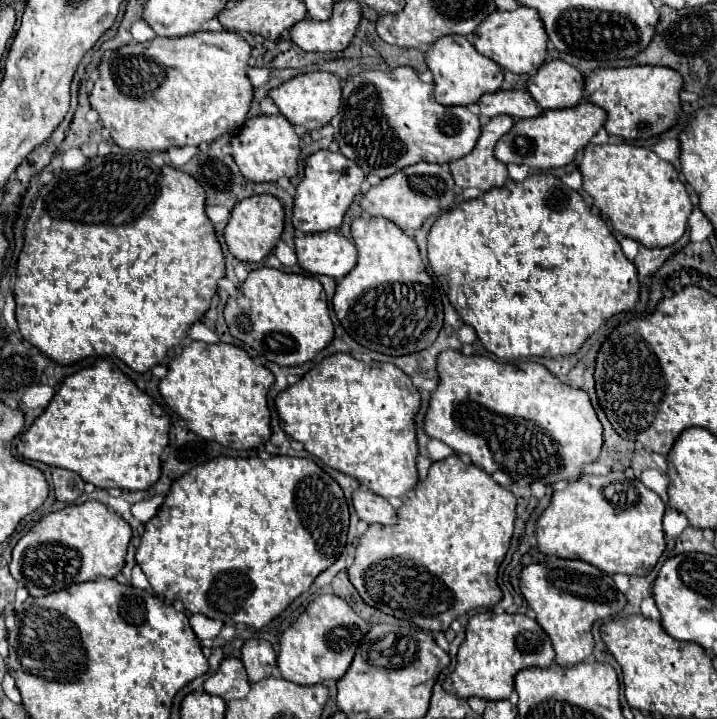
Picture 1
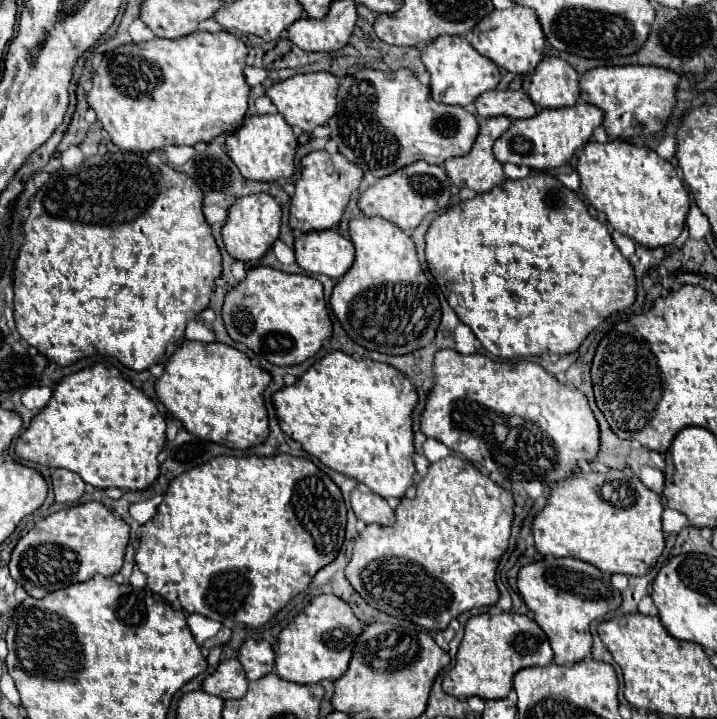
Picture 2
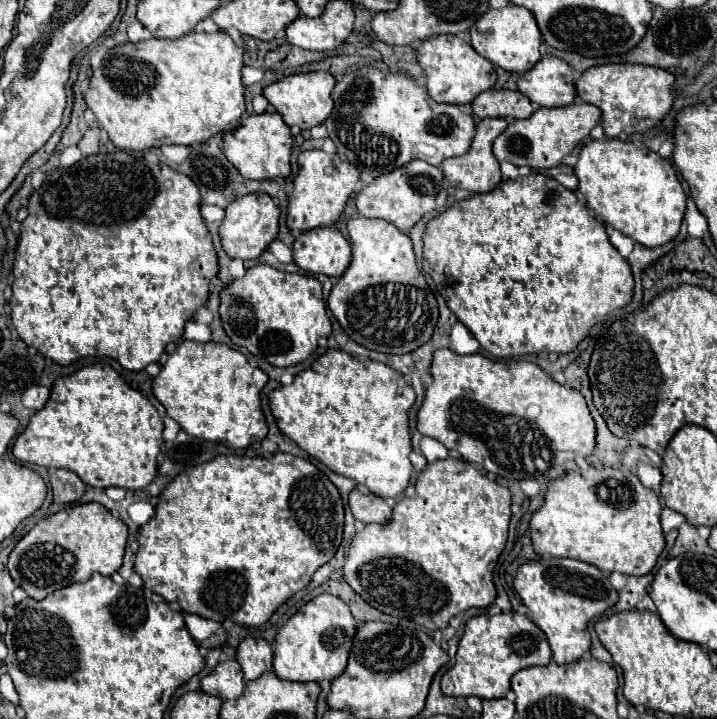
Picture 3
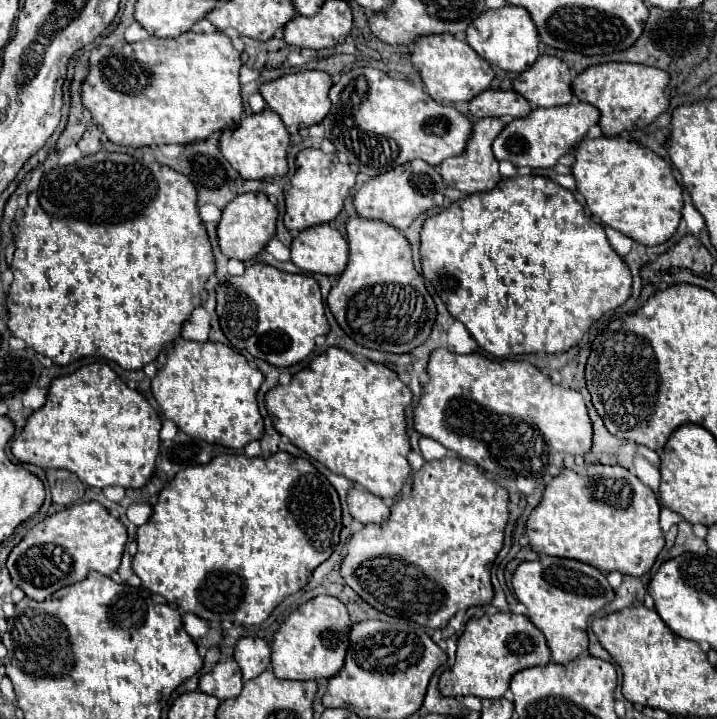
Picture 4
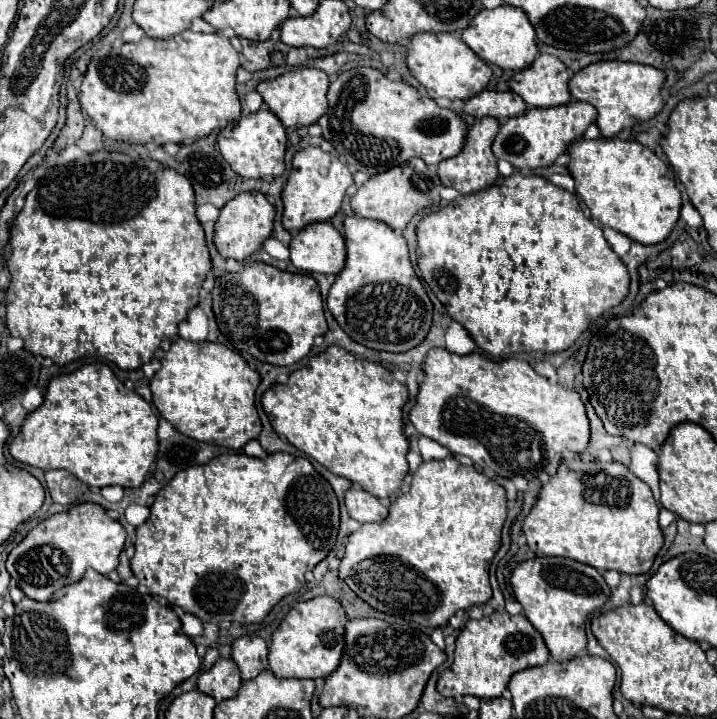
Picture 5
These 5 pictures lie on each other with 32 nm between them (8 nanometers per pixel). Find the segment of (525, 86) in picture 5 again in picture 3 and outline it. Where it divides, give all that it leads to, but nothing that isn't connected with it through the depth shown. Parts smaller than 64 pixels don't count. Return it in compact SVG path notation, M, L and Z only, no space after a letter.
M542 56L534 68L518 78L516 84L536 108L568 106L576 98L574 72L556 56Z

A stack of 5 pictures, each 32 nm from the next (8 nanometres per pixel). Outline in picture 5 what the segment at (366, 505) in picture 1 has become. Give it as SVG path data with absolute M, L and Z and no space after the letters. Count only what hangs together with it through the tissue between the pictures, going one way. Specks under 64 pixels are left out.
M350 488L344 494L344 504L348 508L350 518L354 518L356 522L362 522L362 524L380 522L388 514L388 508L382 506L378 498L374 498L372 494L368 494L366 490L360 490L360 488Z

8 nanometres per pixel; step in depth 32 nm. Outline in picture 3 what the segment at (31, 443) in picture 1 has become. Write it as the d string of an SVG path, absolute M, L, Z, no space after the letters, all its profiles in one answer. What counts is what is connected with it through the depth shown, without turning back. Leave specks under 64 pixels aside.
M96 362L80 368L70 376L62 376L52 384L50 398L42 410L38 410L26 430L16 438L12 454L22 462L32 462L44 468L66 468L80 476L80 480L94 488L120 486L140 490L148 486L156 476L156 456L162 446L162 418L150 400L138 390L130 388L120 374L104 362Z

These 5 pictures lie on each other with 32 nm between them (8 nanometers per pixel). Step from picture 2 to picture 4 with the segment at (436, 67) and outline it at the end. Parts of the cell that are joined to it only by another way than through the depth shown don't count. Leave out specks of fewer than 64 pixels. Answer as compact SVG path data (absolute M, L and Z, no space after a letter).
M428 34L418 36L414 40L414 48L410 50L410 62L418 70L426 92L434 100L448 100L448 102L468 102L486 88L490 88L494 80L494 72L490 64L476 56L472 48L460 36L454 34Z

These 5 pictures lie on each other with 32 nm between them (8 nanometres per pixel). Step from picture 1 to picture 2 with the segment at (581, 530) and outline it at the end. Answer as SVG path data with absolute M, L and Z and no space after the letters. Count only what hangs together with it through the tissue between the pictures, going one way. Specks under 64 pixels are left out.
M576 470L568 480L560 480L552 484L546 506L532 520L532 536L534 548L540 554L552 556L570 556L594 564L606 574L632 574L644 576L656 562L656 558L664 550L664 532L662 532L662 502L656 492L646 488L638 476L624 470L608 470L608 472L582 472Z

